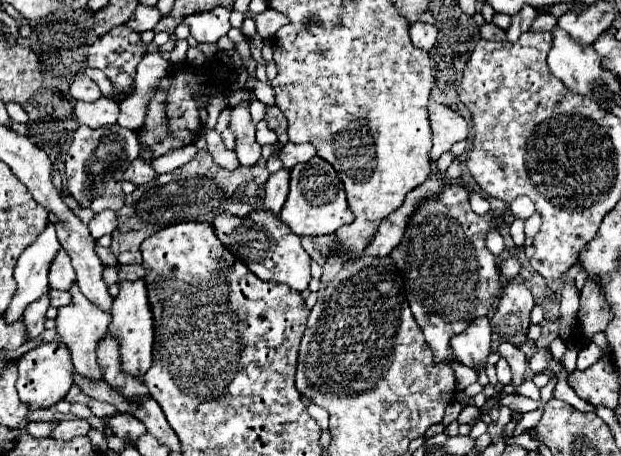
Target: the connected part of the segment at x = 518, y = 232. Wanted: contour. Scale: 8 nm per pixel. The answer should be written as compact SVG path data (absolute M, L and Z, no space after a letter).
M514 218L514 222L510 224L510 236L514 240L516 246L522 246L524 244L524 220L522 218Z

